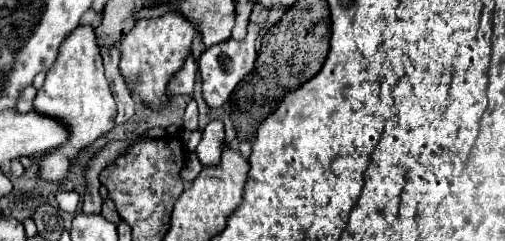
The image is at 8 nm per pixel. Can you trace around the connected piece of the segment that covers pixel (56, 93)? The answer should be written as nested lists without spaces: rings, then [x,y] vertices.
[[[84,25],[76,27],[60,45],[60,53],[52,69],[46,73],[46,81],[42,89],[34,97],[34,111],[60,121],[68,129],[68,141],[46,151],[40,159],[38,177],[48,183],[64,183],[68,179],[68,171],[74,159],[80,157],[96,139],[104,137],[114,127],[116,103],[110,93],[108,81],[104,77],[100,47],[96,43],[94,27]]]

